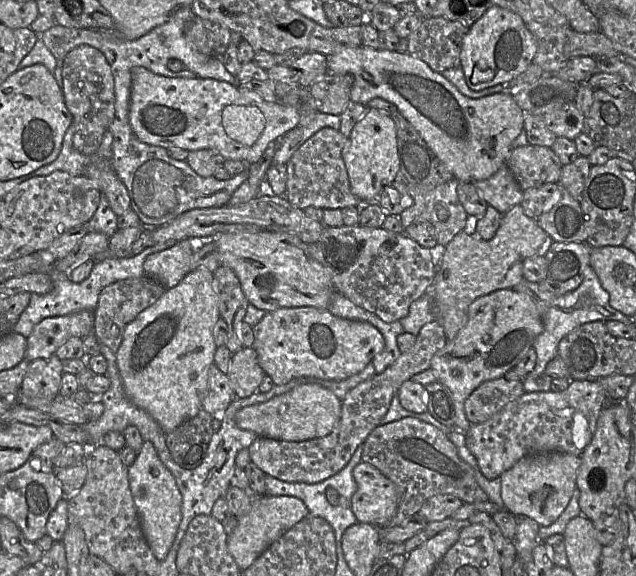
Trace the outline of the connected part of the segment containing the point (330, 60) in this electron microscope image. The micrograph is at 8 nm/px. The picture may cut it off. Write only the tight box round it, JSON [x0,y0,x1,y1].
[327,46,524,183]

